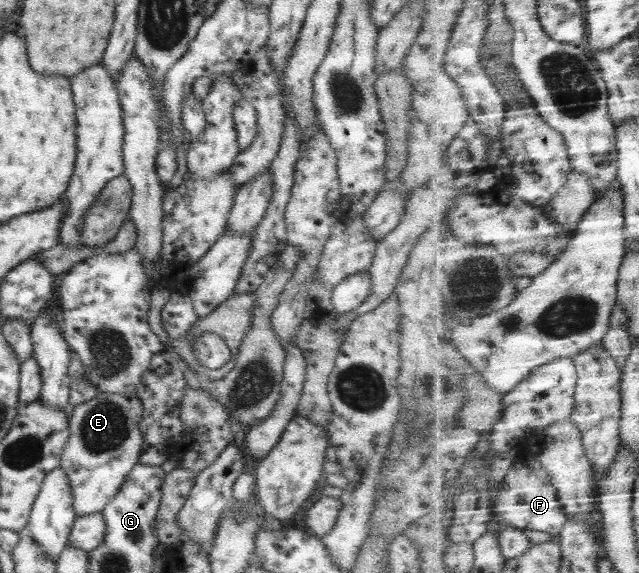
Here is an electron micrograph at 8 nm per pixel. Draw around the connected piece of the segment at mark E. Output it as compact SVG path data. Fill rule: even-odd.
M135 391L98 392L92 399L76 404L72 410L68 424L70 436L58 468L64 470L70 480L77 518L101 512L117 496L132 468L139 464L144 444L140 431L142 412L144 407Z

